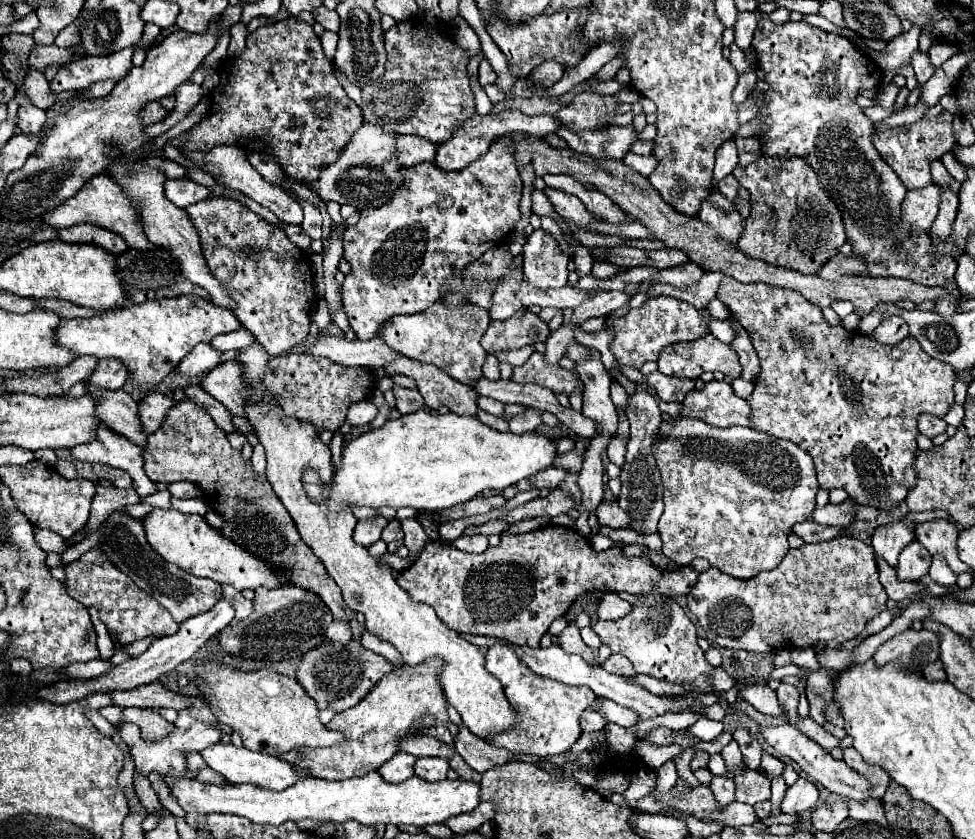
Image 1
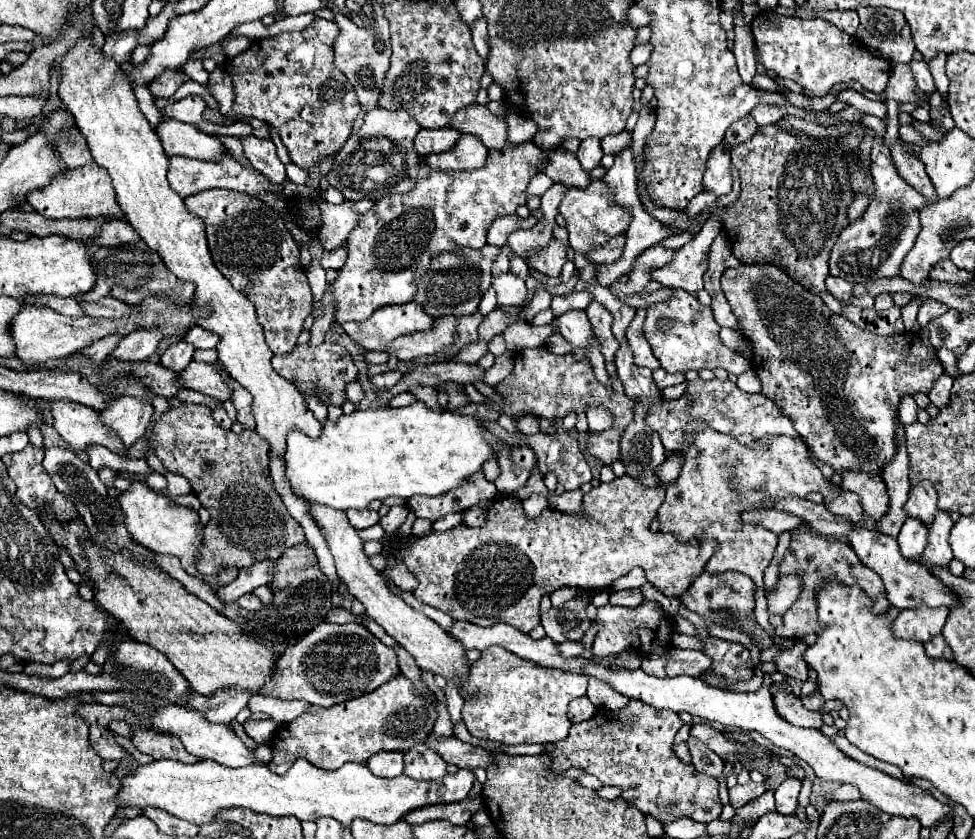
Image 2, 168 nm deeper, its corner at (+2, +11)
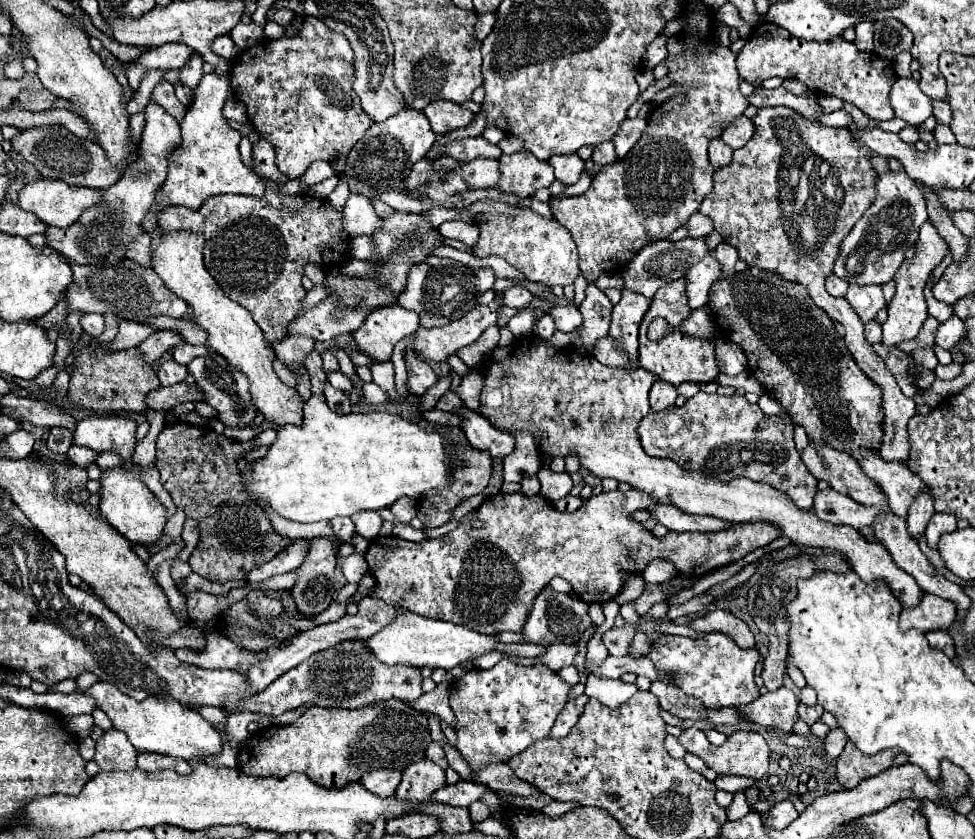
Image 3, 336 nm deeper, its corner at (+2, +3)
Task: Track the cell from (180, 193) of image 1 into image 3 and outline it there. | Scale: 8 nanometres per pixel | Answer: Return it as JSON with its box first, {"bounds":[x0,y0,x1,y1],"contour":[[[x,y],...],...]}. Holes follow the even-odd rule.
{"bounds":[163,74,265,208],"contour":[[[205,74],[199,86],[193,90],[193,104],[187,108],[181,120],[181,146],[169,158],[169,172],[163,188],[169,192],[173,204],[187,208],[199,208],[203,200],[217,194],[243,194],[253,198],[263,198],[265,180],[249,170],[239,156],[241,134],[229,128],[223,118],[223,104],[231,92],[229,78],[219,74]]]}

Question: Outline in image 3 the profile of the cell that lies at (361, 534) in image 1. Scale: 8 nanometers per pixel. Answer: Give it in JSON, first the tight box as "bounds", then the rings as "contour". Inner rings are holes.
{"bounds":[351,512,383,540],"contour":[[[363,512],[363,514],[355,514],[351,516],[355,528],[357,528],[357,534],[361,534],[363,538],[367,540],[373,540],[379,536],[379,528],[383,524],[383,520],[379,518],[377,512]]]}

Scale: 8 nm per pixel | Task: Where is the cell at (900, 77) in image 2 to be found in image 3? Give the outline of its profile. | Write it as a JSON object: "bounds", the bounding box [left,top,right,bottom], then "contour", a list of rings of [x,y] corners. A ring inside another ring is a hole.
{"bounds":[889,76,933,126],"contour":[[[901,76],[895,80],[895,86],[889,94],[891,108],[895,110],[895,116],[909,122],[911,126],[923,124],[933,112],[931,112],[931,98],[925,96],[919,88],[919,82],[913,76]]]}

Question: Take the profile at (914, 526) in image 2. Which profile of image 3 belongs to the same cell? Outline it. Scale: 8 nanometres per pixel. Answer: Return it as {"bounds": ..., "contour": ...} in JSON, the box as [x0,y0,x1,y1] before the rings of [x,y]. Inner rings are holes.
{"bounds":[907,492,933,540],"contour":[[[931,492],[927,494],[921,494],[913,504],[911,504],[911,510],[909,510],[909,518],[907,518],[907,530],[911,534],[911,538],[919,540],[919,536],[923,536],[925,528],[927,528],[927,522],[931,520],[933,516],[933,496]]]}

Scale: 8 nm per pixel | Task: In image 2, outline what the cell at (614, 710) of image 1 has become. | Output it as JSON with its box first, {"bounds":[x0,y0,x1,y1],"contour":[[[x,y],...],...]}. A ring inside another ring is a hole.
{"bounds":[587,678,629,710],"contour":[[[589,678],[589,688],[587,688],[587,698],[595,704],[595,706],[603,706],[609,710],[619,710],[623,706],[627,706],[629,698],[619,694],[611,684],[599,680],[599,678]]]}

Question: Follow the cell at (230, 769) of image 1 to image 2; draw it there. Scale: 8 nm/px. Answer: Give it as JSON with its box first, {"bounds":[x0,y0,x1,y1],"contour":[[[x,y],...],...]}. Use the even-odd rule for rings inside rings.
{"bounds":[149,704,253,768],"contour":[[[169,704],[165,708],[155,710],[155,714],[149,718],[149,724],[153,730],[157,730],[161,734],[177,736],[183,742],[183,746],[187,748],[187,752],[197,758],[211,758],[211,760],[231,766],[231,768],[241,768],[241,766],[253,764],[253,752],[243,744],[243,740],[227,726],[209,722],[203,716],[203,712],[199,712],[199,710],[187,710],[183,706]]]}

